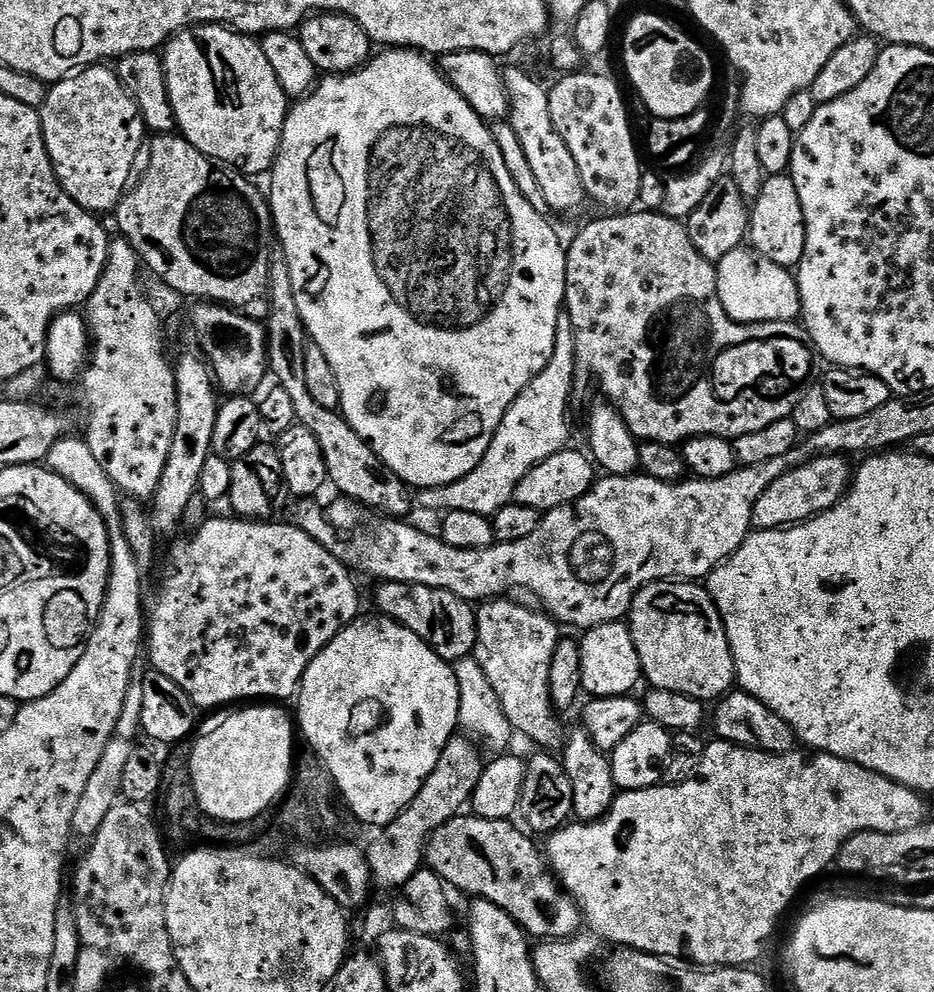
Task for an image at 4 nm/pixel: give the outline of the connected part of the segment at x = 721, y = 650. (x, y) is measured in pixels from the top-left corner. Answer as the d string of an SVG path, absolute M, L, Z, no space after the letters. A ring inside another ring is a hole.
M675 579L647 584L632 600L630 627L643 679L649 680L651 687L690 694L690 698L705 702L719 701L733 691L734 658L720 612L707 587Z

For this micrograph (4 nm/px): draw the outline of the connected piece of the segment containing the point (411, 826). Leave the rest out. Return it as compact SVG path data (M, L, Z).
M464 734L452 737L451 742L442 750L442 758L438 758L438 766L426 778L422 790L402 810L402 814L394 822L383 825L372 845L367 845L366 855L368 868L372 871L372 883L377 889L392 888L398 890L425 863L428 839L438 831L443 824L450 822L455 816L465 811L471 801L472 792L484 773L485 757L480 757L481 749L475 739Z

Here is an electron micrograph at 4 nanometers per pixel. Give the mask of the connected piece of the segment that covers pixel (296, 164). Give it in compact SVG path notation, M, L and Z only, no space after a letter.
M394 48L394 49L391 49L391 50L384 50L384 51L381 51L381 52L384 52L384 53L382 53L382 54L381 54L381 56L379 56L379 54L376 54L376 55L373 55L373 56L372 56L372 57L371 57L371 59L369 59L369 61L368 61L368 63L366 63L366 64L364 64L364 65L362 65L362 67L360 67L360 68L359 68L359 70L357 70L357 72L350 72L350 73L347 73L347 74L328 74L328 75L325 75L325 76L324 76L324 77L323 77L323 79L321 79L321 80L320 80L320 81L319 81L319 83L317 83L317 85L316 85L316 87L315 87L315 88L313 88L313 89L312 89L312 91L311 91L311 92L309 92L309 93L308 93L308 95L307 95L307 96L305 96L305 97L303 97L303 98L300 98L300 99L297 99L297 100L296 100L296 101L295 101L295 103L293 103L293 104L292 104L292 105L291 105L291 107L289 107L289 109L288 109L288 117L287 117L287 118L286 118L286 122L285 122L285 123L284 123L284 129L283 129L283 130L282 130L282 138L281 138L281 139L280 139L280 153L278 153L278 154L277 154L277 156L276 156L276 162L275 162L275 164L273 164L273 166L272 166L272 171L271 171L271 173L270 173L270 179L272 179L272 192L271 192L271 191L270 191L270 203L271 203L271 206L272 206L272 222L273 222L273 225L274 225L274 236L275 236L275 239L276 239L276 240L277 240L277 241L278 241L278 244L279 244L279 247L281 247L281 248L283 248L283 249L284 249L284 253L285 253L285 254L286 254L286 262L287 262L287 263L288 263L288 265L289 265L289 266L290 266L290 279L291 279L291 280L293 280L293 281L294 281L294 302L298 302L298 314L299 314L299 315L300 315L300 317L301 317L301 318L302 318L302 322L303 322L303 323L304 323L304 328L305 328L305 330L307 330L307 331L308 331L308 334L309 334L309 337L310 337L310 340L311 340L311 343L313 343L313 344L316 344L316 345L317 345L317 346L318 346L318 350L322 350L322 354L326 354L326 362L330 362L330 370L334 370L334 378L338 378L338 390L339 390L339 391L340 391L340 406L339 406L339 411L340 411L340 412L341 412L341 413L342 413L342 415L343 415L343 417L344 417L344 419L345 419L345 420L347 420L347 422L348 422L348 424L349 424L349 426L351 426L351 427L352 427L352 428L353 428L353 429L354 429L354 430L355 430L355 431L356 431L356 433L357 433L357 434L359 434L359 436L360 436L360 437L361 437L361 438L363 438L363 440L364 440L364 441L366 441L366 442L367 442L367 444L368 444L368 445L370 445L370 446L371 446L371 447L372 447L372 449L373 449L373 450L375 450L375 452L376 452L376 453L377 453L377 454L378 454L378 458L382 458L382 462L383 462L383 463L384 463L384 464L385 464L385 465L386 465L386 466L390 466L390 470L394 470L394 474L398 474L398 478L402 478L402 482L403 482L403 483L404 483L404 484L407 484L407 485L408 485L408 487L409 487L409 489L412 489L412 490L423 490L423 489L426 489L426 488L441 488L441 487L442 487L442 486L446 486L446 485L447 485L447 484L449 484L449 483L450 483L450 482L458 482L458 481L459 481L459 480L461 480L461 479L462 479L462 478L466 478L466 474L470 474L470 470L474 470L474 466L478 466L478 462L482 462L482 458L483 458L483 457L484 457L484 455L485 455L485 454L486 454L486 450L487 450L487 449L488 449L488 447L489 447L489 446L490 446L490 442L491 442L491 441L492 441L492 439L493 439L493 438L494 438L494 434L495 434L495 433L496 433L496 431L497 431L497 430L498 430L498 426L499 426L499 425L500 425L500 423L501 423L501 422L502 422L502 418L503 418L503 417L504 417L504 415L505 415L505 414L506 414L506 410L507 410L507 409L508 409L508 407L510 407L510 406L511 406L511 404L512 404L512 403L513 403L513 402L514 402L514 398L518 398L518 394L522 394L522 390L523 390L523 389L524 389L524 387L526 387L526 385L527 385L527 384L528 384L528 383L530 383L530 381L531 381L531 380L532 380L532 379L534 379L534 378L535 378L535 376L537 376L537 374L539 374L539 372L540 372L540 371L541 371L541 370L542 370L542 366L546 366L546 362L550 362L550 358L551 358L551 357L552 357L552 355L553 355L553 354L554 354L554 334L555 334L555 333L556 333L556 331L557 331L557 330L558 330L558 314L559 314L559 313L560 313L560 311L562 311L562 309L563 309L563 308L564 308L564 295L565 295L565 294L566 294L566 262L567 262L567 261L568 261L568 254L567 254L567 251L566 251L566 244L565 244L565 241L563 241L563 242L562 242L562 241L560 241L560 236L559 236L559 234L558 234L558 233L556 233L556 232L555 232L555 230L554 230L554 229L552 229L552 224L551 224L551 222L550 222L550 221L551 221L551 219L549 219L549 217L548 217L548 216L543 216L543 215L542 215L542 214L538 214L538 210L534 210L534 206L530 206L530 202L526 202L526 198L522 198L522 190L518 190L518 186L514 186L514 178L510 178L510 170L506 170L506 158L502 158L502 150L498 150L498 142L494 142L494 138L493 138L493 137L492 137L492 130L491 130L491 127L489 127L489 125L488 125L488 124L487 124L487 123L486 123L486 122L485 122L485 120L483 120L483 119L482 119L482 118L481 118L481 117L480 117L480 115L479 115L479 114L478 114L478 113L476 113L476 111L474 111L474 110L473 110L473 108L472 108L472 107L471 107L471 106L470 106L470 102L466 102L466 98L462 98L462 94L460 94L460 93L459 93L459 92L458 92L458 90L456 90L456 89L455 89L455 88L454 88L454 86L453 86L453 85L452 85L452 83L450 83L450 82L449 82L449 81L448 81L448 80L447 80L447 79L446 79L446 78L445 78L445 77L444 77L444 76L443 76L443 75L442 75L442 73L441 73L441 71L440 71L440 69L439 69L439 67L437 67L437 65L436 65L436 64L435 64L435 63L433 63L433 61L432 61L432 60L431 60L431 59L429 59L429 57L428 57L428 56L427 56L427 55L425 55L425 53L422 53L422 52L417 52L417 51L415 51L415 50L409 50L409 49L407 49L407 48Z

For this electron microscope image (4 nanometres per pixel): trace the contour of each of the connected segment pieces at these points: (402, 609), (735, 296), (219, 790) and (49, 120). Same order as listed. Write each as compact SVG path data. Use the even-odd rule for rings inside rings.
M390 580L379 585L376 604L383 615L414 630L443 660L455 662L469 659L476 650L476 612L469 601L421 584L403 584Z
M741 246L734 250L730 250L730 252L716 264L716 281L718 282L718 298L722 302L726 314L731 320L737 320L739 324L769 324L770 322L782 322L783 320L792 322L800 316L800 291L796 285L795 275L793 275L789 269L778 266L778 262L770 262L770 258L758 254L755 248L751 246Z
M244 706L241 712L230 713L213 732L206 733L197 744L191 745L192 757L188 759L188 768L192 772L192 785L201 810L215 820L241 824L243 820L265 815L269 811L267 808L271 809L287 793L294 775L293 717L291 720L280 706L252 707L256 706Z
M108 66L79 69L49 87L48 97L43 108L39 109L39 114L48 157L62 190L66 190L66 194L70 194L70 198L74 198L74 202L78 202L78 206L82 206L87 212L115 213L121 198L130 187L132 171L136 168L136 159L139 156L141 159L142 149L145 147L144 136L146 137L142 114L132 95L124 89L119 76Z

